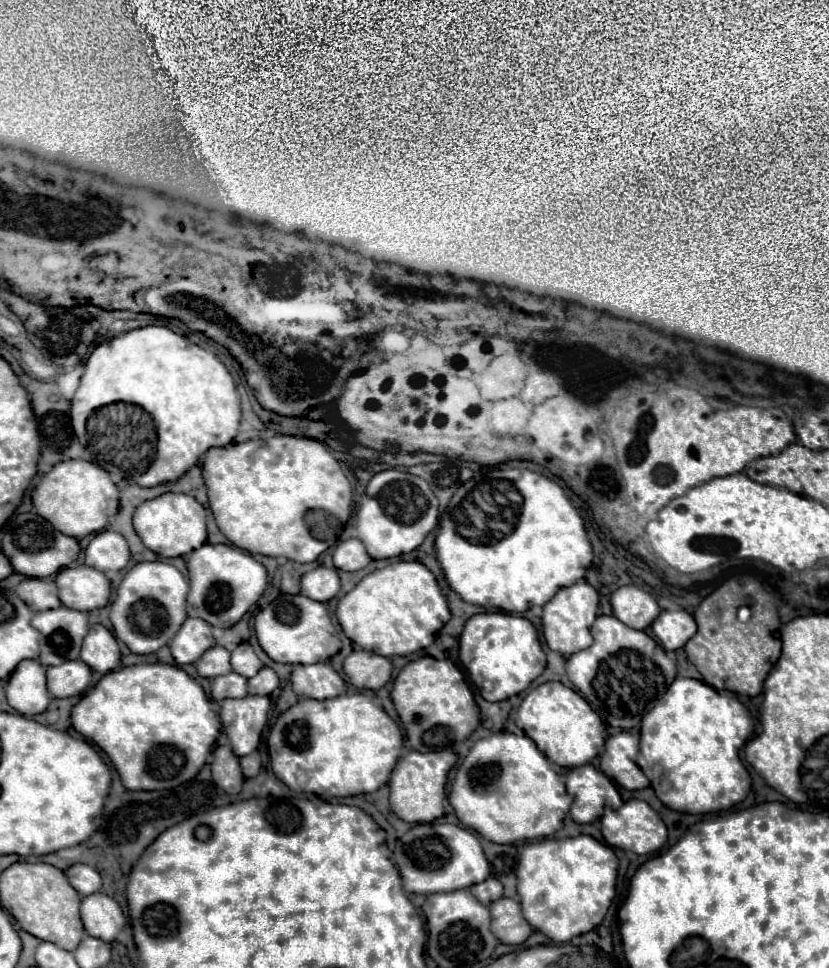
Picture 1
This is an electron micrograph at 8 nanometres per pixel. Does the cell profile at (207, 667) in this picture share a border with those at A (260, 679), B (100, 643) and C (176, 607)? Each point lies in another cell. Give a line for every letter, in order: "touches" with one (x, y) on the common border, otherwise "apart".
A: apart
B: apart
C: apart

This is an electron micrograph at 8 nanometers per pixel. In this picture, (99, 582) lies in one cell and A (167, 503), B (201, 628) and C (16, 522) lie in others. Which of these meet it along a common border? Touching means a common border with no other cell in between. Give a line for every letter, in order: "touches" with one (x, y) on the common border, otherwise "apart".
A: apart
B: apart
C: touches (62, 569)

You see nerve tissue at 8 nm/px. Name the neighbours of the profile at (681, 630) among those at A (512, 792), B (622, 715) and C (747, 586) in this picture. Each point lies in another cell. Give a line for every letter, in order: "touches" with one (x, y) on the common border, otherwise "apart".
A: apart
B: touches (659, 642)
C: touches (696, 630)

